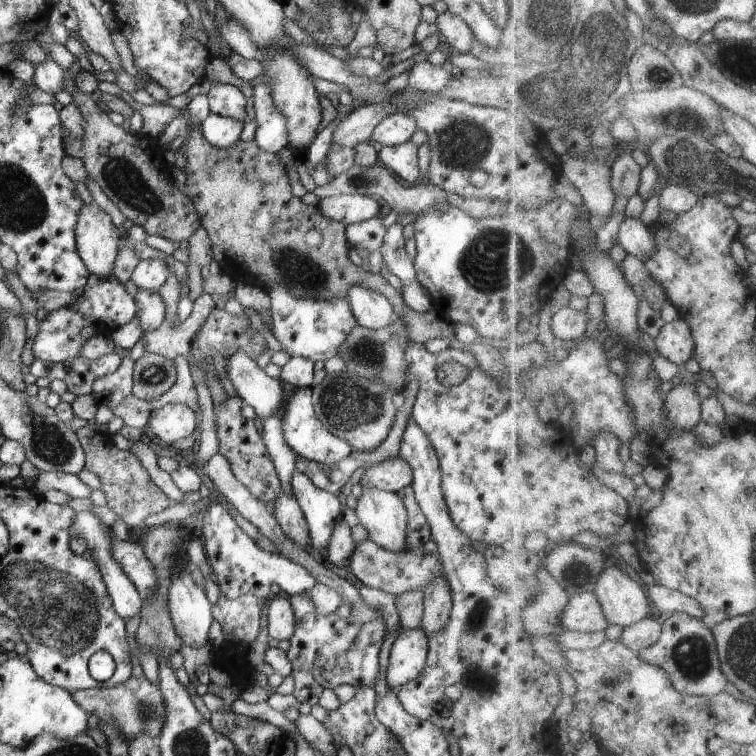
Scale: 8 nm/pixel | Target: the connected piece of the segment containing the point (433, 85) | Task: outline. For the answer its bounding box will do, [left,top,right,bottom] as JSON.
[404,60,454,93]

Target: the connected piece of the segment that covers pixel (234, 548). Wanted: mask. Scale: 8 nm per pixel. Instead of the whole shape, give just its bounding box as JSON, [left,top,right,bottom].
[200,501,317,602]

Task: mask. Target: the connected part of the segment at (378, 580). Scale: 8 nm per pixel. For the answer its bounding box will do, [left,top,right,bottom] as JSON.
[348,539,445,595]

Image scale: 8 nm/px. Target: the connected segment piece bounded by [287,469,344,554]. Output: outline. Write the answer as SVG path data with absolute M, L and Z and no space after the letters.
M298 469L287 478L306 519L311 536L310 551L327 551L328 542L333 533L334 523L341 518L342 506L335 494L318 488Z

